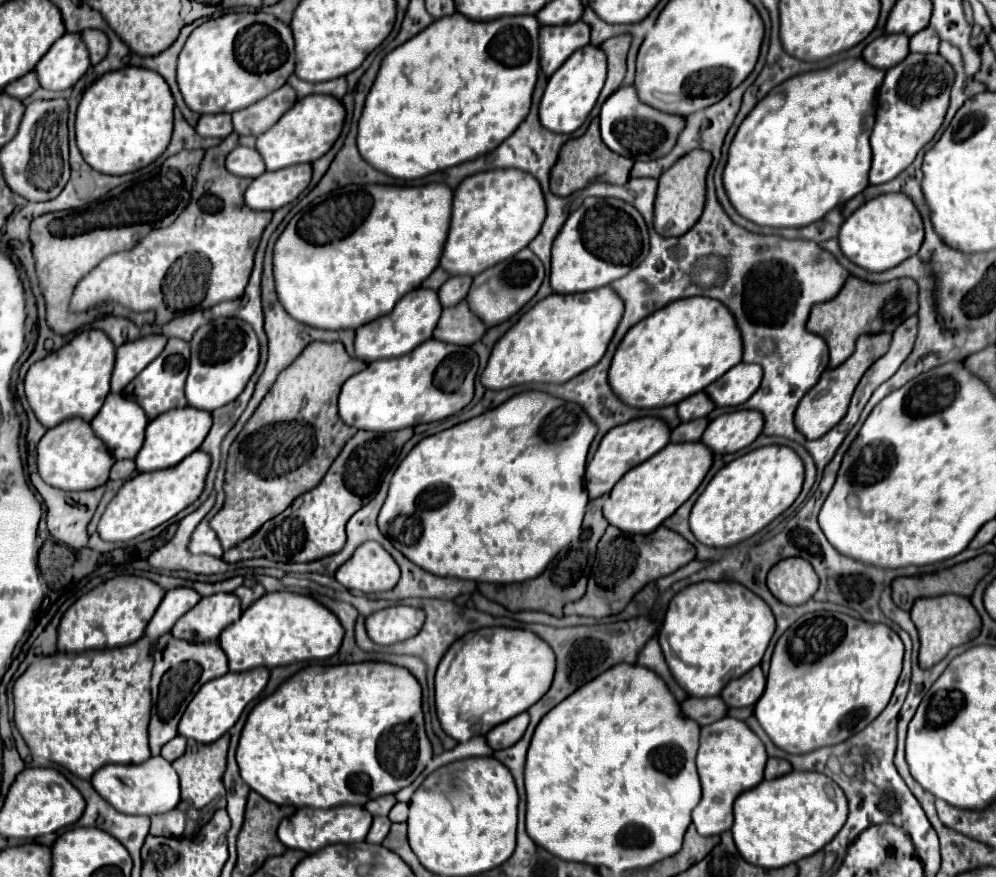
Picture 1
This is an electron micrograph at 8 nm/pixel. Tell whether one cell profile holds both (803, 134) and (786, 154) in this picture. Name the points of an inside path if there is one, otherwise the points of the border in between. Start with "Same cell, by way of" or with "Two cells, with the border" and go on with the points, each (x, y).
Same cell, by way of (802, 150)

